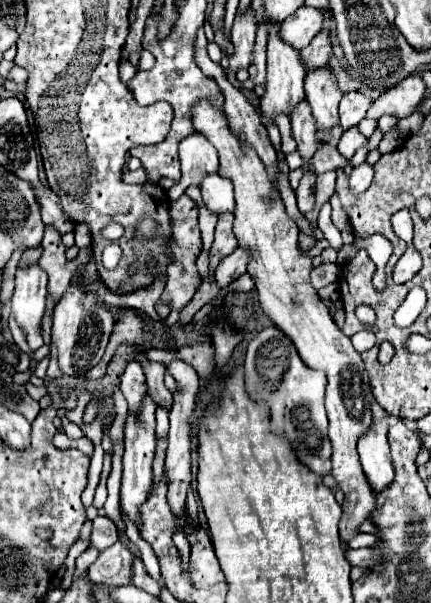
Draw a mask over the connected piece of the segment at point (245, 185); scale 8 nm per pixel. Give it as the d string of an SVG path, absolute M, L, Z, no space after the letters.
M198 103L198 107L194 107L194 127L218 149L220 175L232 179L234 183L234 235L238 237L240 247L250 247L250 251L254 251L254 259L250 261L248 273L256 283L262 311L280 331L290 337L302 361L310 369L324 371L328 377L326 411L330 419L328 439L332 443L332 477L346 495L342 503L344 515L340 519L340 539L352 541L360 533L358 527L366 519L370 519L376 505L376 497L370 491L370 485L364 477L356 453L358 439L366 435L368 427L372 425L370 405L374 399L362 357L352 347L350 339L336 327L330 309L320 301L318 293L312 289L308 279L312 259L298 253L298 227L286 215L284 203L278 203L278 207L266 207L262 203L262 199L266 195L274 195L274 191L270 191L270 181L266 179L266 171L258 155L254 155L254 151L242 151L242 145L238 143L238 139L234 139L228 129L226 115L214 111L210 103Z

